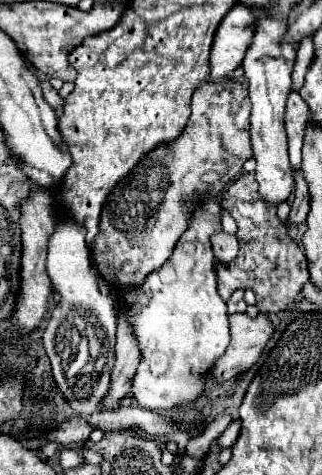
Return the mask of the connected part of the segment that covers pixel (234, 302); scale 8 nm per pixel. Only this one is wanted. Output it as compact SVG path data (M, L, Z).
M238 289L232 293L232 297L228 299L228 313L244 313L246 311L246 301L244 301L244 291Z

